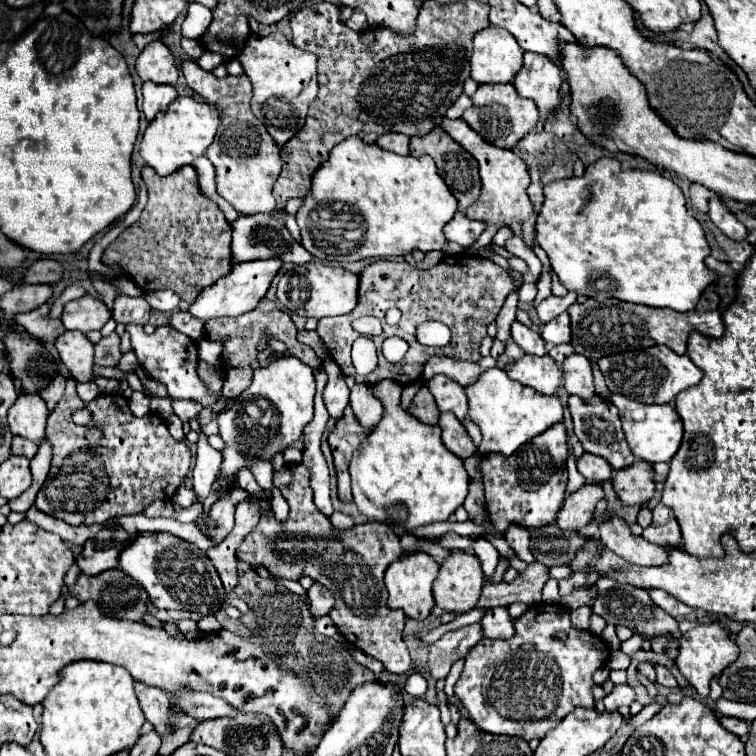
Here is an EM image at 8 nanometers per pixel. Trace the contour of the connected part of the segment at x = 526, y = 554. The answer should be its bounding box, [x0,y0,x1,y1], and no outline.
[504,525,536,565]

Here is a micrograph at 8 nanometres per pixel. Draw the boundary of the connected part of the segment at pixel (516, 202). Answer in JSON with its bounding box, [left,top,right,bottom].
[442,119,536,250]

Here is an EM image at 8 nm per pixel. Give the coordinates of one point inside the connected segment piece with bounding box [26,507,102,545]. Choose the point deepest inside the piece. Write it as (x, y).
(79, 535)

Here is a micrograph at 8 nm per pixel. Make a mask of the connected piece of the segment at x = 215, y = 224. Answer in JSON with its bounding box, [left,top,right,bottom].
[102,167,232,303]

